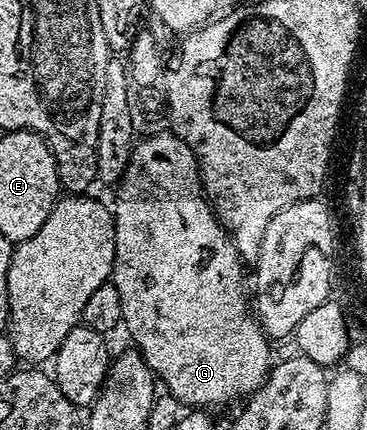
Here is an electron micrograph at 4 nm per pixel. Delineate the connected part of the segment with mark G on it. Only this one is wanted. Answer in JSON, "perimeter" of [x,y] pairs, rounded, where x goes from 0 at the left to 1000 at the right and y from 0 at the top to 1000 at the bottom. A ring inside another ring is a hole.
{"perimeter":[[[452,307],[452,312],[417,312],[371,333],[362,360],[351,374],[351,388],[341,393],[319,442],[319,472],[305,472],[308,519],[313,521],[313,605],[308,607],[308,635],[302,653],[308,667],[324,679],[324,698],[335,698],[335,726],[330,744],[338,765],[351,765],[362,784],[360,802],[376,823],[392,833],[395,844],[417,860],[420,872],[444,891],[447,905],[471,916],[493,940],[515,949],[580,949],[569,944],[613,944],[643,926],[676,928],[722,888],[738,858],[733,842],[733,802],[738,788],[714,767],[711,751],[695,737],[684,719],[684,693],[668,686],[668,628],[670,612],[659,609],[640,567],[624,553],[621,540],[580,493],[580,481],[564,467],[564,453],[553,440],[553,414],[542,402],[542,379],[526,349],[485,312]]]}

